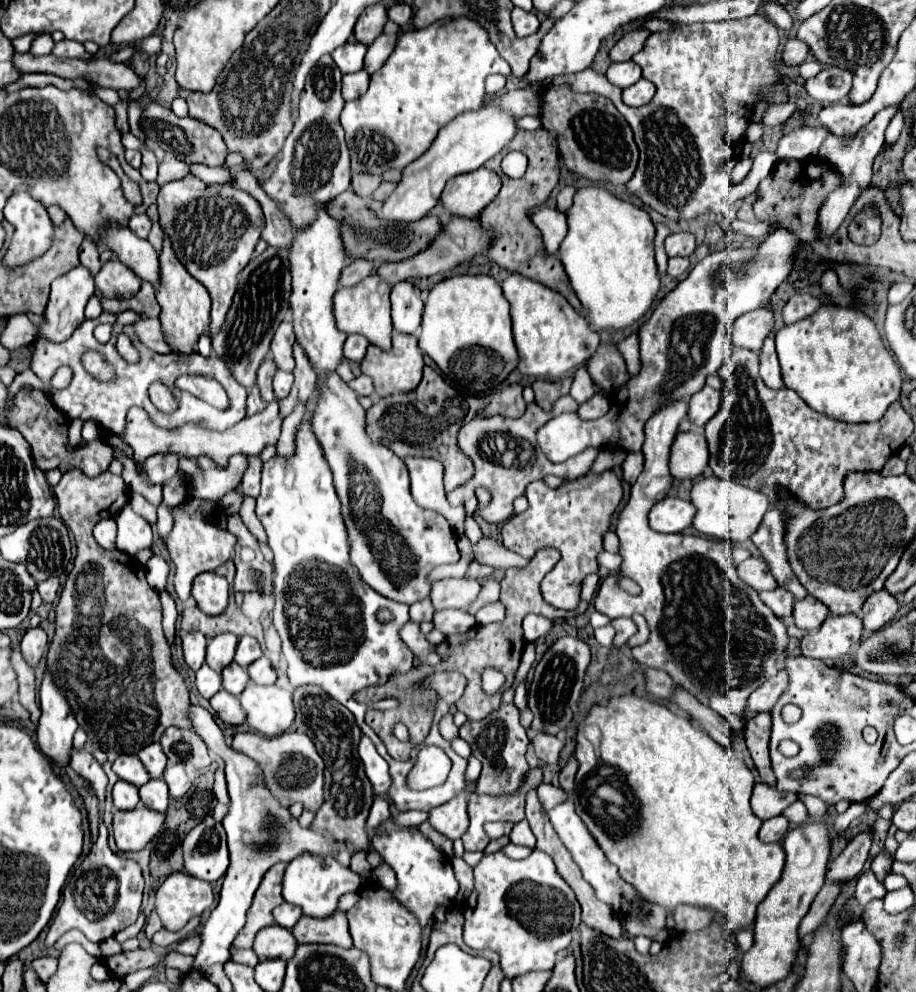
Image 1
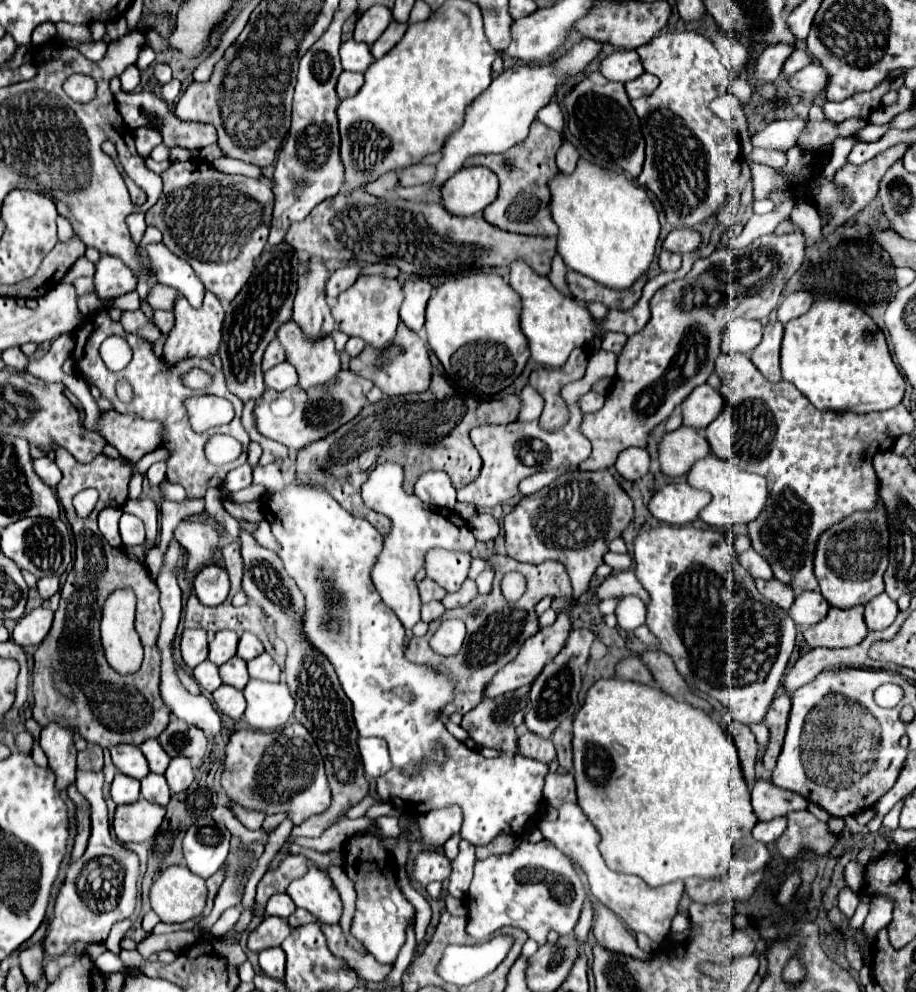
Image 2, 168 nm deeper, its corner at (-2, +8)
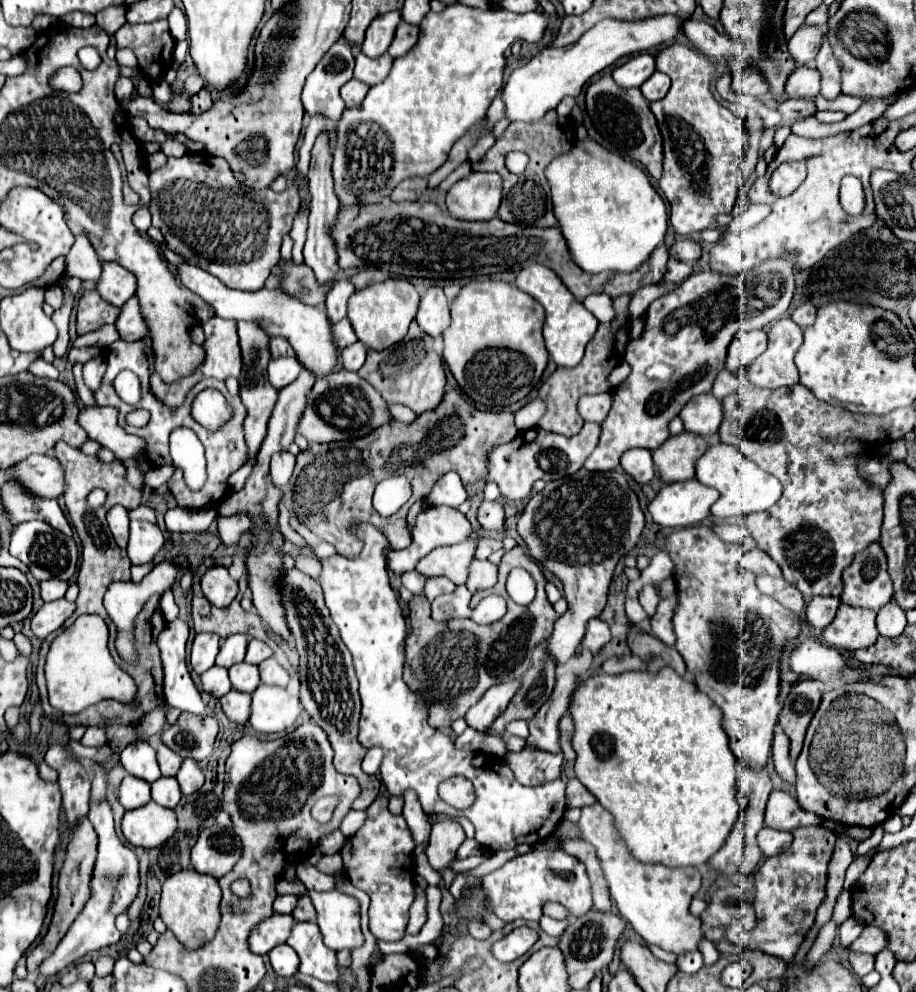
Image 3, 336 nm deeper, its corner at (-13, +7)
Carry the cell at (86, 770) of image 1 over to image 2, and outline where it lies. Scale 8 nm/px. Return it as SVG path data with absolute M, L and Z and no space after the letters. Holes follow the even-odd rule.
M92 770L76 772L76 788L90 802L92 834L84 856L68 866L66 880L56 898L54 918L48 924L48 934L44 940L44 950L50 956L64 954L74 940L80 940L86 944L104 942L108 938L110 928L116 922L130 918L136 908L136 894L138 894L136 882L140 876L140 860L132 850L112 840L102 786L104 786L102 772L92 772Z

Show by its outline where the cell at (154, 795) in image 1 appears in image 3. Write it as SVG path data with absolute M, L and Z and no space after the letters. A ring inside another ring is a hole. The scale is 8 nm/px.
M159 777L151 783L151 799L161 807L173 809L181 799L181 789L175 777Z

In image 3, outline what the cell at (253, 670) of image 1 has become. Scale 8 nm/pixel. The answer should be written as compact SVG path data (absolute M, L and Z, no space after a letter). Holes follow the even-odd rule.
M275 657L259 663L259 673L261 673L261 683L265 683L265 685L285 687L287 681L289 681L289 673L277 663Z

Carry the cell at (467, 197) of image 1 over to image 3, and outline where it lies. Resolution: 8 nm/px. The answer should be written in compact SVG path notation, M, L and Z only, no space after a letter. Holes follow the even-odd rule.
M473 171L469 177L457 181L447 193L447 211L455 219L463 221L489 221L497 215L501 203L501 177L497 173Z

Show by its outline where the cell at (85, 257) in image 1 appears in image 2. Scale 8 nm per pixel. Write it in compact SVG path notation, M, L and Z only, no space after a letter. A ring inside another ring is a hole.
M80 258L80 260L77 260L66 273L66 278L68 278L68 282L74 282L74 280L79 277L93 276L94 273L95 264L88 262L86 258ZM90 266L92 266L92 268L90 268Z

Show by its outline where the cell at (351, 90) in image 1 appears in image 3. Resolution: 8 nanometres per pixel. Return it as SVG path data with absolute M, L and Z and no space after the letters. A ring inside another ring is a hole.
M351 79L351 81L347 81L347 83L341 87L341 97L343 97L343 101L345 101L347 107L359 107L361 101L365 99L367 91L369 91L367 85L363 85L363 83L357 81L357 79Z

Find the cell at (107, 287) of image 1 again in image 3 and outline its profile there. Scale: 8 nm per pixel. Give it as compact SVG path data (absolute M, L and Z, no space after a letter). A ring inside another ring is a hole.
M103 263L101 277L97 279L97 291L103 301L121 307L135 295L135 277L131 271L117 263Z

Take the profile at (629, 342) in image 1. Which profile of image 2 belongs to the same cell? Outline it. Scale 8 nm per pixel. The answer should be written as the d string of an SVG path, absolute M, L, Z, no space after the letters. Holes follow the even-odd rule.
M699 248L691 253L686 253L682 256L682 265L678 272L672 272L672 274L658 274L656 278L648 280L648 284L644 286L644 292L642 292L642 298L636 302L636 306L628 312L622 312L622 310L610 310L606 314L604 320L596 322L590 314L590 310L576 302L574 298L568 298L564 296L562 292L558 292L552 282L546 278L546 276L540 276L536 274L534 270L528 268L528 264L524 264L522 260L516 260L510 264L510 286L520 294L522 298L522 314L520 314L520 326L522 326L522 332L528 340L528 348L530 348L530 358L542 366L550 366L550 368L560 368L570 352L578 346L586 346L592 338L596 338L596 334L606 334L606 332L622 332L626 336L632 336L636 332L640 332L646 322L650 320L650 298L654 296L654 292L664 286L668 280L674 280L674 278L680 278L680 276L686 275L692 268L694 262L698 258Z

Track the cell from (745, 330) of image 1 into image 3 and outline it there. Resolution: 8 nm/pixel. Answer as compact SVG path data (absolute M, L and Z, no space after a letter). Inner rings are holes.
M741 331L733 339L727 353L727 369L737 373L739 369L749 367L763 351L767 349L767 333L765 331Z

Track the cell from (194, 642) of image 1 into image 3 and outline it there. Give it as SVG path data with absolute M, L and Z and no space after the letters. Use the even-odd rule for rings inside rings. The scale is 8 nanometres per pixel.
M215 633L195 635L193 647L191 647L191 667L193 667L193 671L201 675L209 667L213 667L217 651L219 651L219 635L215 635Z

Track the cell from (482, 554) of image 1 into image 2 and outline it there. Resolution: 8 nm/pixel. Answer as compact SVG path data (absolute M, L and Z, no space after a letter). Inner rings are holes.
M478 514L470 528L472 528L472 534L476 536L476 540L480 540L480 542L496 540L496 536L500 532L498 522L490 514Z

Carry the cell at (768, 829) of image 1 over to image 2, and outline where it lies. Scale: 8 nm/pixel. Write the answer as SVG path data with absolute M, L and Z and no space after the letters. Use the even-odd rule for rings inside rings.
M780 816L780 818L776 818L776 820L758 822L758 824L754 826L752 834L754 834L756 840L760 840L760 842L764 842L764 844L772 844L772 842L776 842L776 840L782 836L784 828L786 828L786 818Z

